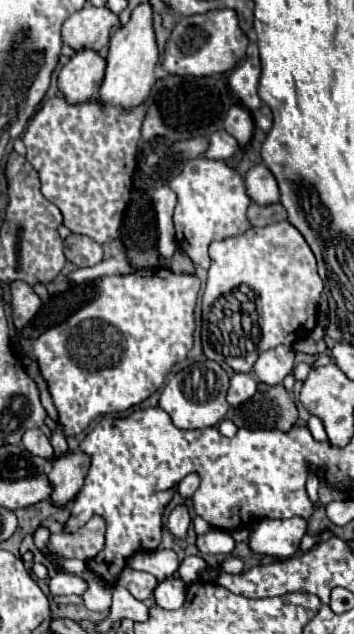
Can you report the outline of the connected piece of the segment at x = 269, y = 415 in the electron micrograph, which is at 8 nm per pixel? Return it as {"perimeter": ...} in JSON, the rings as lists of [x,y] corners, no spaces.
{"perimeter":[[[259,384],[257,394],[247,402],[247,412],[243,402],[231,410],[231,420],[237,428],[289,432],[297,424],[297,408],[283,384]]]}

